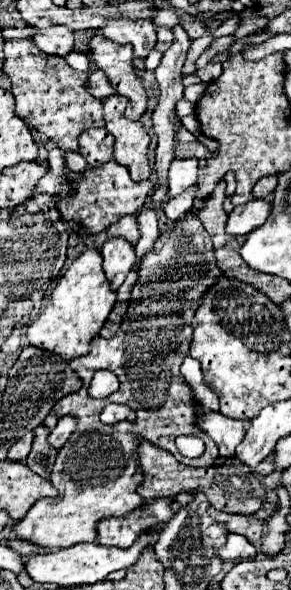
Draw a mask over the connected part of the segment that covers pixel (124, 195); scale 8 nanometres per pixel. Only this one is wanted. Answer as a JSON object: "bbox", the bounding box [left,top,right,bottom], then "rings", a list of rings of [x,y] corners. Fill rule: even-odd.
{"bbox":[56,161,154,235],"rings":[[[110,161],[100,167],[88,167],[84,173],[74,173],[66,165],[68,183],[72,187],[72,193],[66,197],[58,197],[56,207],[62,215],[62,219],[72,221],[76,227],[72,227],[80,235],[94,235],[104,231],[108,225],[116,223],[122,215],[138,215],[140,207],[144,205],[146,197],[154,189],[152,181],[132,181],[128,175],[128,167]]]}

